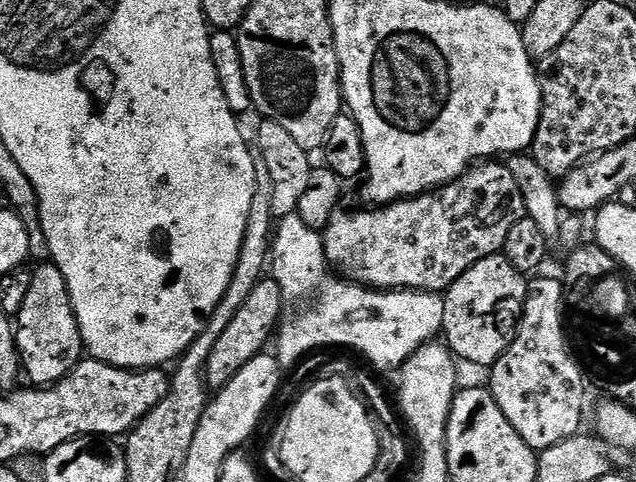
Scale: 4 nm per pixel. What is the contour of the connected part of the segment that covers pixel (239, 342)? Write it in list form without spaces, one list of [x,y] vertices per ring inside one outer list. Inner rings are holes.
[[[265,277],[258,285],[254,285],[254,293],[250,293],[250,301],[246,301],[246,305],[242,305],[242,309],[238,309],[238,317],[234,317],[234,321],[230,321],[226,333],[222,333],[222,337],[218,337],[218,345],[214,345],[214,353],[210,353],[206,372],[206,383],[209,388],[225,387],[234,377],[234,373],[238,373],[238,369],[242,369],[242,365],[246,365],[246,361],[254,361],[254,357],[262,354],[267,348],[264,346],[267,343],[269,346],[270,340],[281,322],[280,310],[285,310],[285,307],[282,289],[275,279]]]

